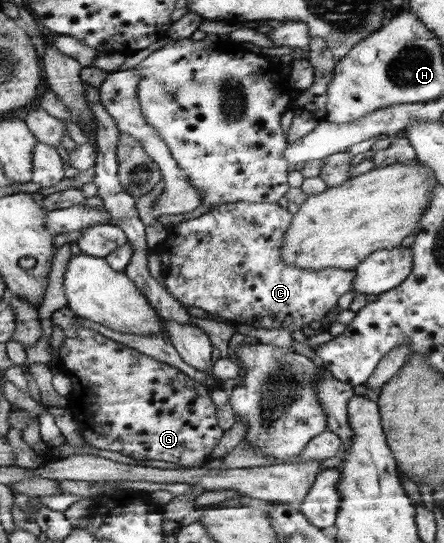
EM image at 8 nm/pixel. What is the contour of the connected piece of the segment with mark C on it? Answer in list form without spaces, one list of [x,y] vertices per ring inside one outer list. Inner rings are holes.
[[[236,201],[235,203],[225,203],[211,209],[205,214],[190,219],[179,224],[170,224],[167,227],[167,237],[161,243],[157,244],[152,250],[159,256],[161,266],[163,266],[162,285],[167,288],[167,292],[176,298],[185,308],[202,309],[209,314],[214,314],[223,318],[223,320],[235,322],[237,324],[251,325],[255,329],[285,329],[290,333],[294,331],[303,331],[305,325],[311,325],[313,321],[321,322],[325,314],[329,314],[331,309],[337,307],[337,299],[353,289],[353,280],[355,280],[355,270],[345,269],[321,269],[319,271],[297,269],[291,265],[285,265],[282,260],[282,252],[285,244],[286,231],[292,225],[292,212],[288,208],[283,208],[277,203],[249,203],[245,201]]]

